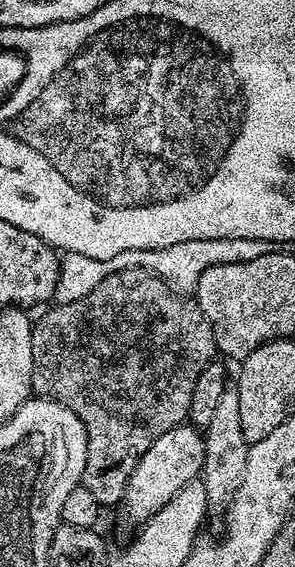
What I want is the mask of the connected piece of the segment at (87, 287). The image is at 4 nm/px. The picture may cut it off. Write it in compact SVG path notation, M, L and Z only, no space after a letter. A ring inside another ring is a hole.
M190 239L186 243L174 243L161 249L135 249L111 257L109 261L90 259L86 255L64 253L60 257L60 278L56 284L55 300L63 303L82 299L82 295L90 295L106 275L126 271L127 269L145 269L154 276L160 277L173 289L185 294L195 294L198 279L202 279L202 271L210 267L218 267L222 263L242 263L254 259L263 253L273 252L271 241L255 241L254 239Z

